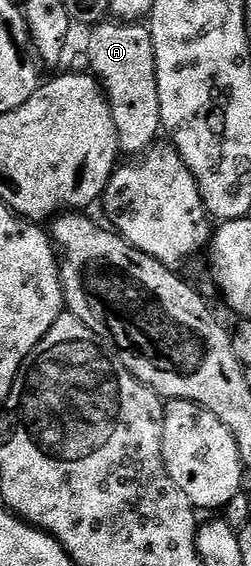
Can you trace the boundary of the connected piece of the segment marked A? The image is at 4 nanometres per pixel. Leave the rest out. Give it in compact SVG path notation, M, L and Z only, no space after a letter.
M106 19L95 24L90 33L90 66L89 72L97 77L106 102L112 113L112 123L118 132L118 148L123 154L137 155L146 152L159 140L162 129L160 115L160 95L156 87L156 51L152 47L152 35L149 28L142 23L127 23L117 19Z

